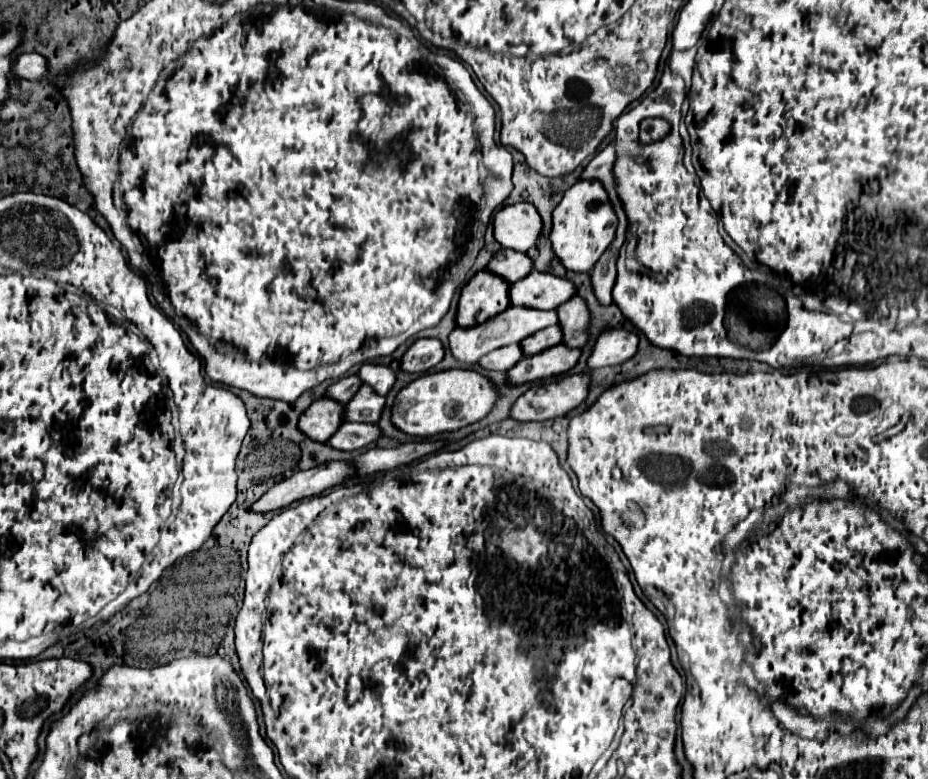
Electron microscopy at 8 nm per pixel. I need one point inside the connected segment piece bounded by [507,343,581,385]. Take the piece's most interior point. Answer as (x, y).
(553, 361)

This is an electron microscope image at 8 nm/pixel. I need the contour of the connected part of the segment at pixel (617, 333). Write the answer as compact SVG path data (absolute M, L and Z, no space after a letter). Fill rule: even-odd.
M609 329L599 335L589 357L589 369L621 365L639 351L639 337L625 329Z

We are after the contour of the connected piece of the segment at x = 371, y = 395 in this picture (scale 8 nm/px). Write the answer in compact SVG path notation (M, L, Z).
M363 385L345 405L345 421L377 423L385 407L385 397L377 395L369 385Z

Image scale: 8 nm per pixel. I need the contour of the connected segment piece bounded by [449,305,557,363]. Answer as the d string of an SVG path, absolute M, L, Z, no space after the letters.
M509 305L505 311L501 311L499 315L487 319L481 325L475 327L457 327L451 335L449 335L449 345L451 345L451 353L463 361L463 363L477 363L483 355L487 355L493 349L511 345L511 343L519 343L525 337L549 327L549 325L557 325L557 313L555 311L541 311L541 309L531 309L531 307L515 307Z

